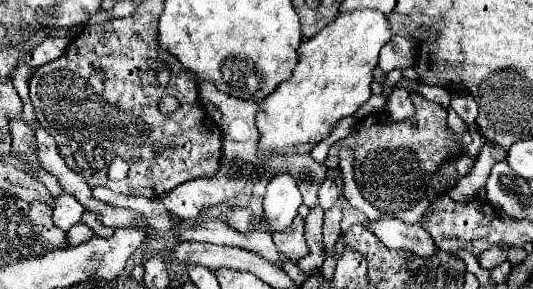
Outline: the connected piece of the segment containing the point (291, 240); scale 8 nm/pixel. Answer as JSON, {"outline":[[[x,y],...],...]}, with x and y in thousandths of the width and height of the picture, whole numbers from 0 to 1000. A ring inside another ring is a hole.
{"outline":[[[557,744],[535,799],[527,799],[512,820],[512,841],[516,841],[520,869],[550,910],[557,910],[565,889],[572,889],[580,875],[580,855],[572,841],[572,813],[568,813],[568,758]]]}

